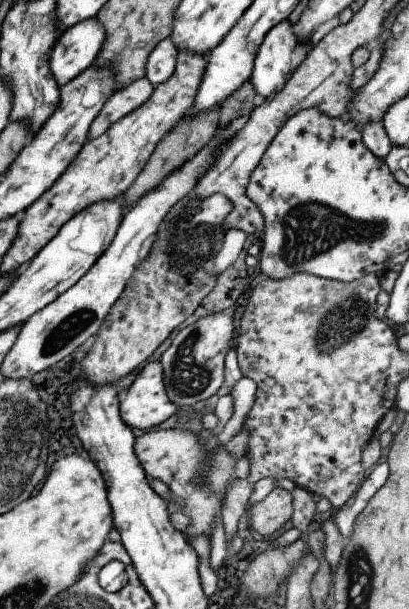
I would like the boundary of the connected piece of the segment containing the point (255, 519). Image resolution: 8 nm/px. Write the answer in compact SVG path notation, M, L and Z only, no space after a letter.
M275 487L263 500L249 508L247 521L255 532L269 536L290 520L291 515L292 494Z

